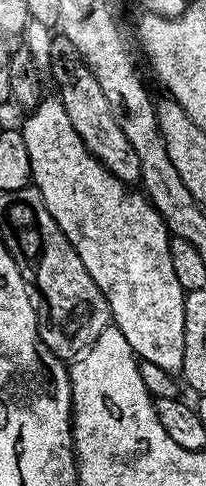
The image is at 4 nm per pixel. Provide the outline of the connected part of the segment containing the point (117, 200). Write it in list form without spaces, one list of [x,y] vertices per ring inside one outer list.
[[[44,97],[37,106],[30,108],[28,115],[31,116],[21,124],[21,130],[25,149],[29,149],[31,183],[41,193],[45,209],[49,209],[53,221],[57,221],[61,233],[65,233],[85,269],[101,289],[110,307],[112,324],[119,328],[139,359],[172,373],[182,372],[185,361],[185,292],[173,270],[173,236],[165,221],[142,190],[129,189],[128,184],[113,177],[105,165],[91,156],[85,141],[81,141],[77,129],[73,129],[73,121],[69,121],[62,99]]]

